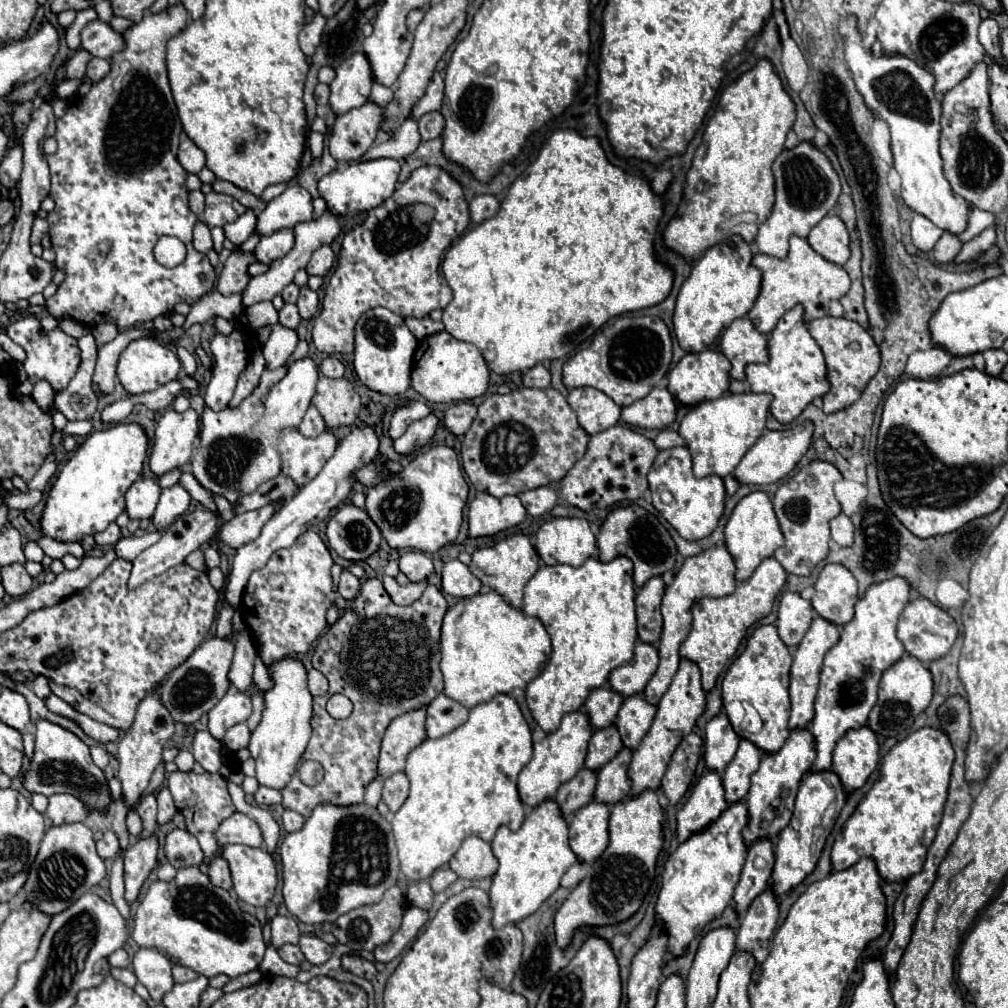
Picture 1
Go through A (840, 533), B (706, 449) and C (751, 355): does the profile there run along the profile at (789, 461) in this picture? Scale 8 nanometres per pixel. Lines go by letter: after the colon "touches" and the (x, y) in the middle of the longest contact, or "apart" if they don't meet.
A: apart
B: touches (747, 451)
C: apart

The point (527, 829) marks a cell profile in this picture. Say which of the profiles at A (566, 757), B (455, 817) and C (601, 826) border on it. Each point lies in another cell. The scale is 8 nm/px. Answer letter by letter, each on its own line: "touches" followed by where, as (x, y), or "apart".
A: touches (541, 802)
B: touches (509, 828)
C: touches (569, 843)

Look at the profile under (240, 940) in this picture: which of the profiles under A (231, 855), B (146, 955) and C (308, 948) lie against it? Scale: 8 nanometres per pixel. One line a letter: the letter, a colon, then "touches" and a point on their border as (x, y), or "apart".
A: touches (240, 900)
B: touches (156, 950)
C: apart

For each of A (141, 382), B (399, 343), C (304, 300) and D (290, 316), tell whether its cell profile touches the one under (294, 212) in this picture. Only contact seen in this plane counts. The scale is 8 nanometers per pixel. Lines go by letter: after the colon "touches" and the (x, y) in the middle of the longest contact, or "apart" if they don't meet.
A: apart
B: apart
C: apart
D: apart

